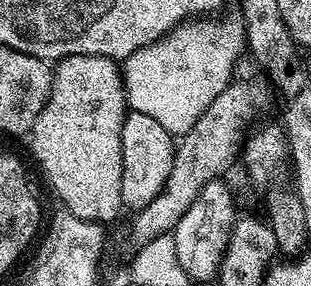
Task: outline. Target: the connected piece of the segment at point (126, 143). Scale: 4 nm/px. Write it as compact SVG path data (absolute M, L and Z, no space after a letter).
M128 112L121 127L121 199L128 210L138 211L153 203L153 199L157 199L157 195L169 179L169 173L173 171L176 144L176 138L169 131L165 131L165 127L161 127L161 123L156 123L150 115Z

